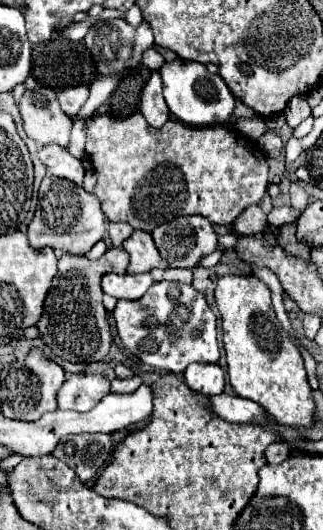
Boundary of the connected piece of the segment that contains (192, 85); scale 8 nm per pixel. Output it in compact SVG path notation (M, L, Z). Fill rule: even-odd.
M183 59L163 63L159 73L163 79L163 95L165 95L167 107L171 109L175 119L179 119L187 125L195 125L195 127L227 123L227 119L231 117L233 107L235 107L235 97L219 75L209 73L207 67L201 63L183 61Z

